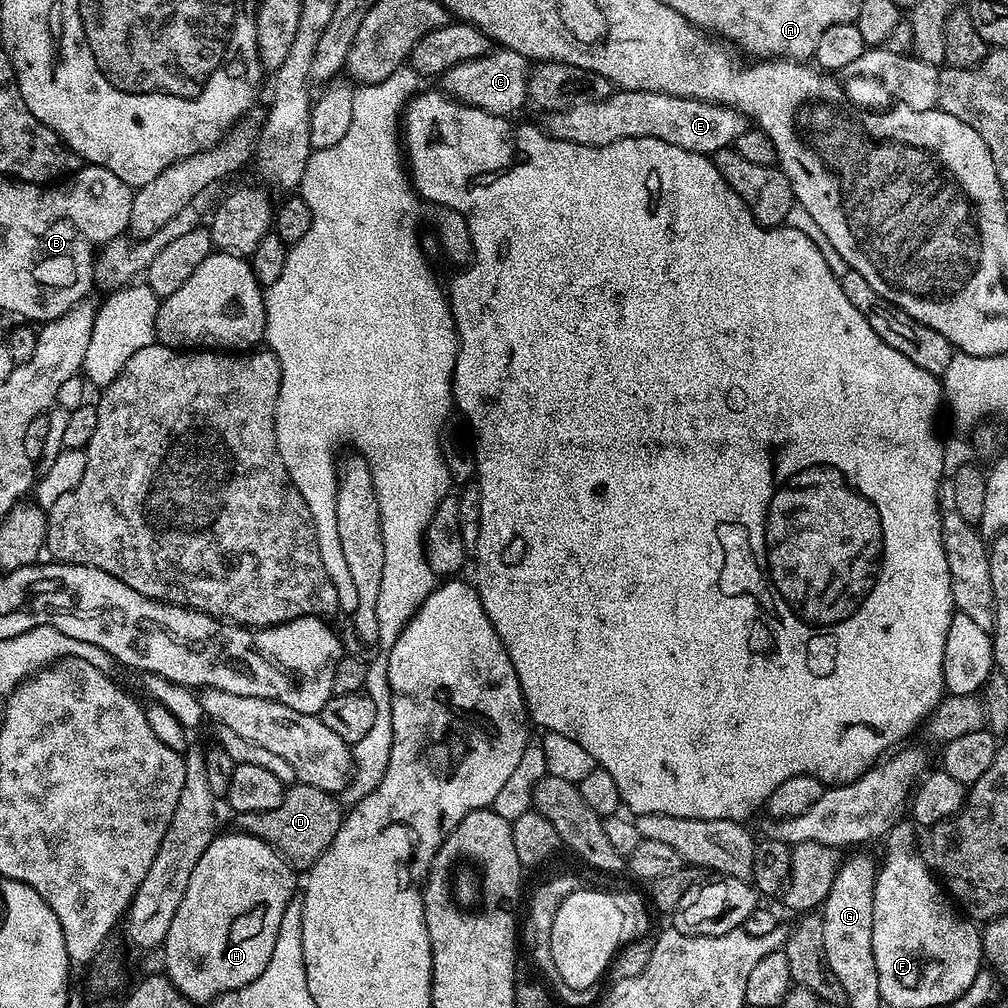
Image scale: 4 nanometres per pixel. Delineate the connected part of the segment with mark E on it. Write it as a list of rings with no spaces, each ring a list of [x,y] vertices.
[[[616,90],[605,100],[585,98],[561,112],[549,112],[543,119],[542,127],[549,136],[582,146],[597,148],[606,146],[610,142],[618,142],[622,138],[658,138],[662,142],[670,142],[670,146],[682,146],[682,150],[690,150],[703,156],[712,156],[718,150],[733,147],[738,134],[742,134],[750,126],[749,121],[738,109],[730,108],[727,104],[715,104],[709,100],[691,100],[650,90]]]

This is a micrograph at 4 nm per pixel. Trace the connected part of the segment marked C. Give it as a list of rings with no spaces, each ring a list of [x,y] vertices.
[[[493,47],[478,58],[470,58],[466,62],[458,62],[450,70],[446,70],[442,77],[443,91],[452,99],[462,104],[469,104],[475,108],[486,110],[495,116],[511,117],[512,112],[519,110],[523,104],[529,103],[528,73],[530,61],[522,54],[509,48]]]

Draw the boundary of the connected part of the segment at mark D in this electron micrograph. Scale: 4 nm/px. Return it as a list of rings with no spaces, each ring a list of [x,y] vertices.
[[[297,782],[285,791],[283,802],[274,806],[274,810],[241,812],[235,817],[235,827],[269,844],[293,869],[307,870],[314,866],[314,862],[318,862],[330,842],[334,842],[334,834],[338,834],[345,815],[341,801],[333,793]]]

